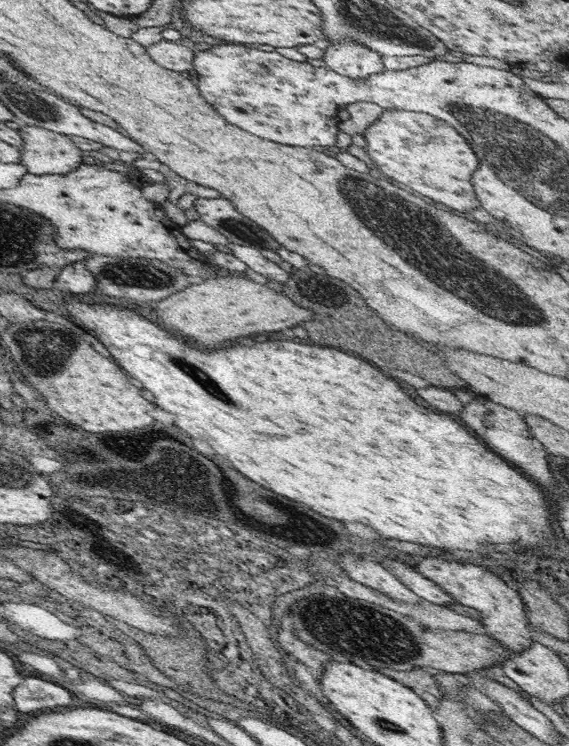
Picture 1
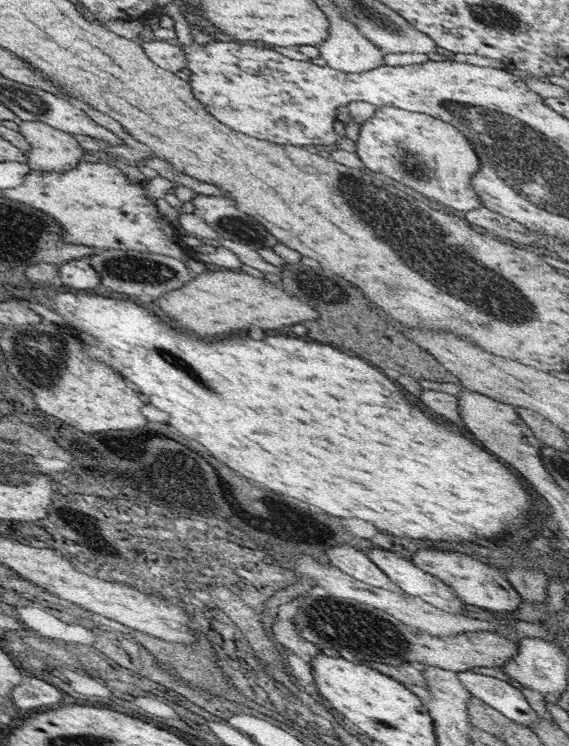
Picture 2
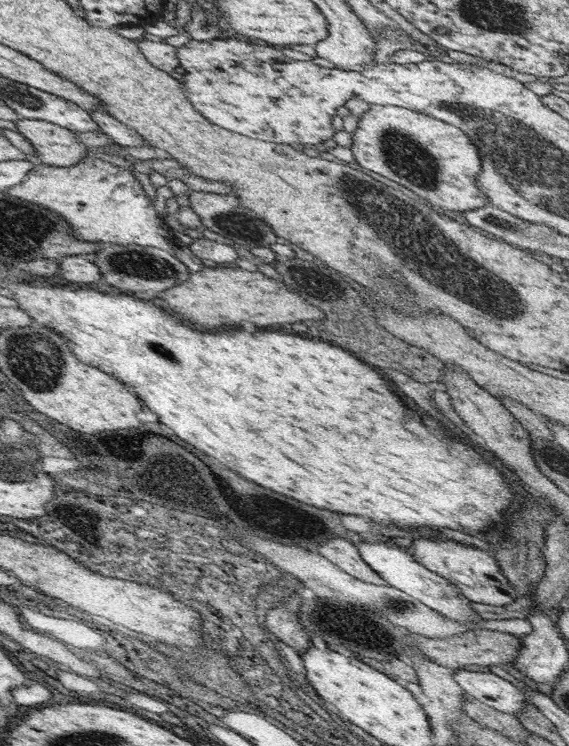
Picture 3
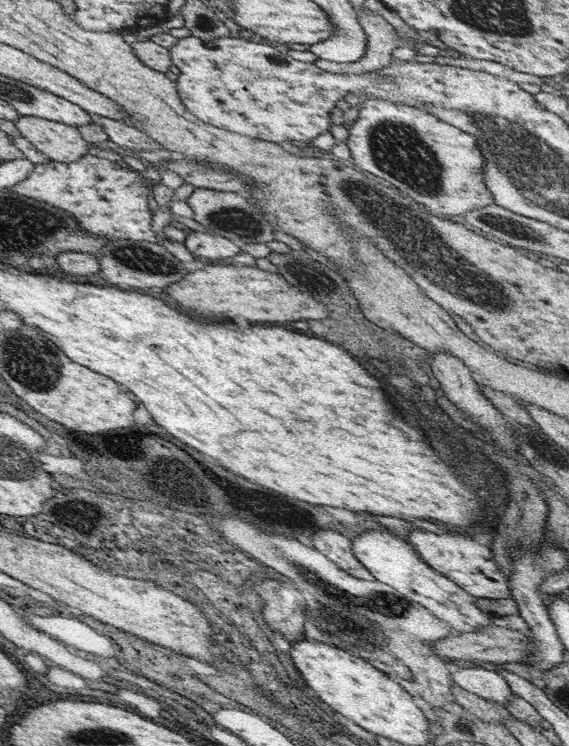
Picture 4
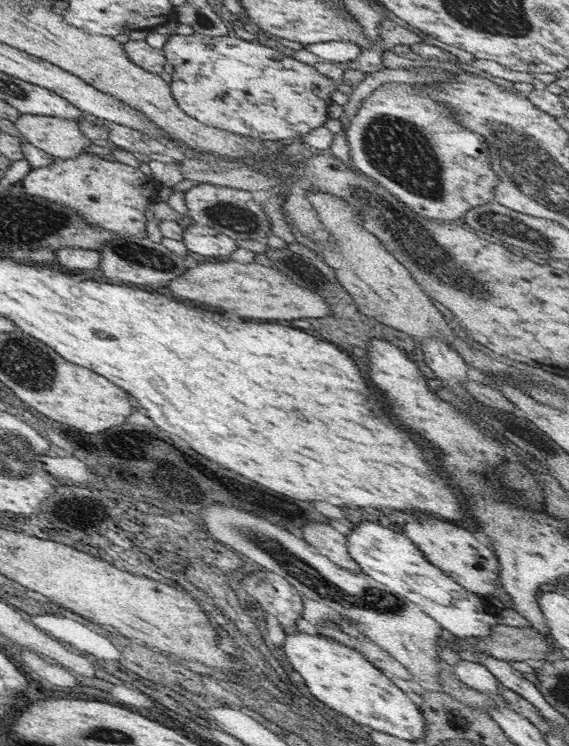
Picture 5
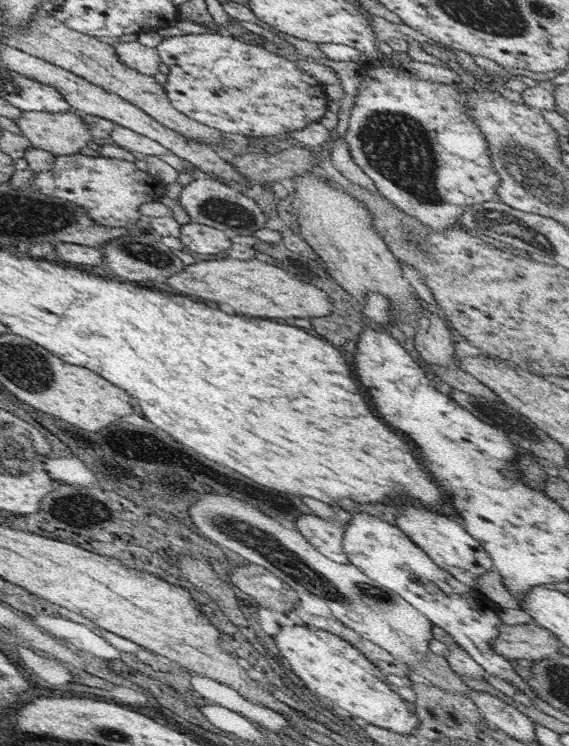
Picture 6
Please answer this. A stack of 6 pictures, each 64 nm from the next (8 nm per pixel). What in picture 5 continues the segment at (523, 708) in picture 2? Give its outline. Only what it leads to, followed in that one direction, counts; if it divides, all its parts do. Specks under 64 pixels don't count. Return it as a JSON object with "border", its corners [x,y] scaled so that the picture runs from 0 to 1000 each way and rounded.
{"border":[[[808,885],[794,894],[794,901],[801,910],[815,914],[819,920],[826,920],[837,928],[879,930],[877,912],[844,889]]]}

